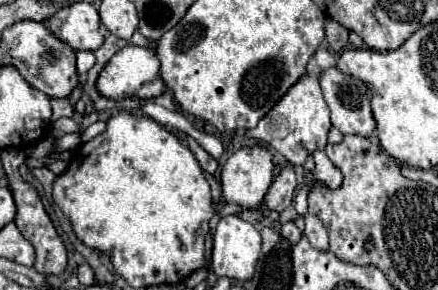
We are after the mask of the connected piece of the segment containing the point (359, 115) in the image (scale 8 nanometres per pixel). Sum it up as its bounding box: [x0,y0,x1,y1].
[321,68,377,136]

